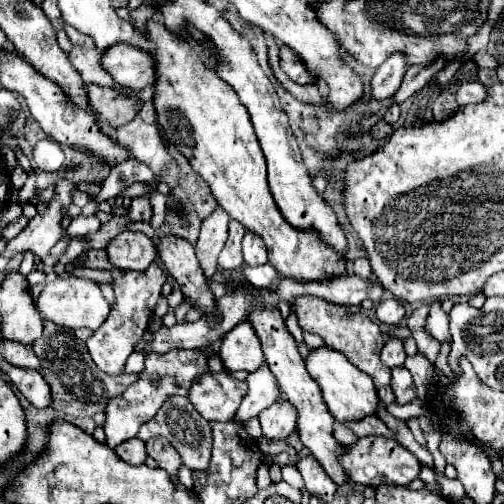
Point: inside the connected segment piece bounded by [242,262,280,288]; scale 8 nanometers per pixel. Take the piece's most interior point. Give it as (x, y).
(262, 276)

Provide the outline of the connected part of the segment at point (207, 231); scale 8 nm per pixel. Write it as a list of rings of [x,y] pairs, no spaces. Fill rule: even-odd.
[[[216,208],[208,218],[202,220],[200,238],[196,242],[196,256],[206,278],[212,278],[212,274],[218,270],[216,258],[224,248],[224,242],[228,236],[228,222],[230,222],[230,216],[226,216],[222,208]]]

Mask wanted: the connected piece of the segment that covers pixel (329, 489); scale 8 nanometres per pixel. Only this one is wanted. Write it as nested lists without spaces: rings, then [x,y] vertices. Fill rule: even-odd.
[[[306,456],[298,462],[296,466],[300,470],[300,474],[304,476],[304,482],[306,482],[306,490],[324,500],[324,502],[330,502],[338,490],[338,486],[330,480],[330,476],[324,472],[324,468],[318,464],[318,460],[314,460],[314,456]]]

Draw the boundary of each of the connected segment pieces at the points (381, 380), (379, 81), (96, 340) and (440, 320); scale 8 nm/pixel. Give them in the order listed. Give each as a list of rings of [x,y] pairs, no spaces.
[[[314,296],[298,298],[294,310],[298,314],[298,322],[300,322],[302,330],[318,334],[332,350],[344,354],[356,368],[360,368],[362,372],[366,372],[374,380],[378,396],[384,404],[390,404],[390,402],[396,400],[394,392],[390,388],[388,368],[380,362],[380,350],[384,346],[382,330],[366,314],[354,314],[354,312],[342,308],[342,306],[326,304],[322,298],[314,298]]]
[[[390,56],[382,68],[376,70],[372,76],[372,98],[374,100],[386,100],[392,98],[402,82],[402,72],[406,72],[406,64],[402,64],[402,56]]]
[[[152,262],[144,272],[128,270],[122,278],[114,282],[116,292],[116,304],[110,310],[108,320],[86,340],[86,346],[90,350],[90,356],[94,358],[96,366],[106,374],[122,374],[122,368],[128,360],[128,356],[134,352],[134,340],[142,338],[150,316],[154,312],[156,300],[162,292],[162,284],[166,282],[166,274],[160,268],[158,262]]]
[[[434,302],[430,306],[430,316],[428,316],[428,322],[426,322],[426,330],[438,342],[444,342],[444,340],[450,338],[450,334],[448,334],[448,314],[440,308],[440,302]]]

